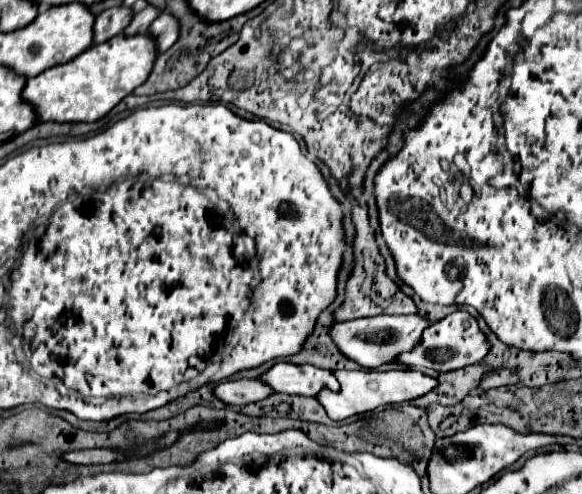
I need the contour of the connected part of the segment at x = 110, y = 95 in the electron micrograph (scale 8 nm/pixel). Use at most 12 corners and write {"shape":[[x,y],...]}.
{"shape":[[149,33],[29,79],[39,121],[93,123],[149,79]]}

